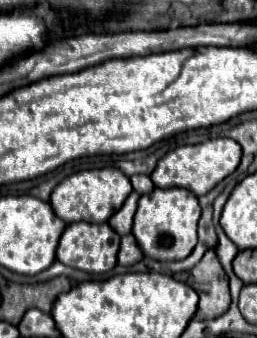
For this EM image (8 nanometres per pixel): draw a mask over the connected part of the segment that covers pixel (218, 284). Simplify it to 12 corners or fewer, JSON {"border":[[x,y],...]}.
{"border":[[214,249],[184,281],[200,295],[194,319],[208,321],[230,307],[228,275]]}

